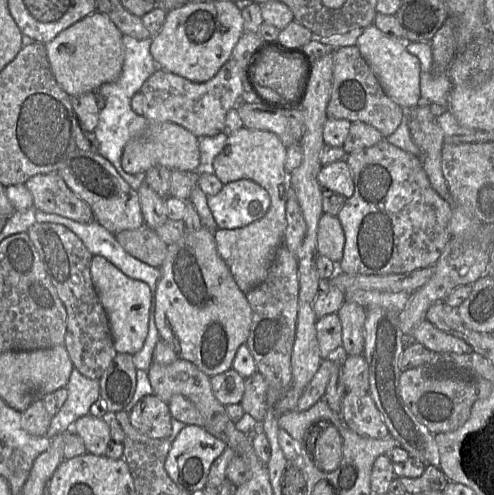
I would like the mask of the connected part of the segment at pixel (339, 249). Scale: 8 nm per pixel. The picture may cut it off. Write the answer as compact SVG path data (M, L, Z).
M322 214L317 229L317 251L336 265L343 257L345 235L337 215Z

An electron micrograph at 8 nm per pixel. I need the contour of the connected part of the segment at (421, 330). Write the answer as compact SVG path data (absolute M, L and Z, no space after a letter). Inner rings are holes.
M427 319L420 322L415 328L410 342L412 341L424 345L434 353L468 354L473 352L472 347L464 340L439 330Z

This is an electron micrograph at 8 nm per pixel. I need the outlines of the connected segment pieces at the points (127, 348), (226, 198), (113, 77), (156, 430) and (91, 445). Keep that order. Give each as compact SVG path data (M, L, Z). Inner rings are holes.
M93 256L90 264L92 283L107 314L113 345L117 353L134 355L140 351L149 329L151 291L143 281L126 276L103 256Z
M248 179L225 184L215 196L207 197L208 207L218 229L243 228L263 218L270 208L270 195Z
M95 11L61 31L45 44L48 61L59 86L71 97L116 81L124 61L123 34L103 13Z
M156 395L141 398L129 413L131 425L152 439L168 438L172 431L167 403Z
M88 414L76 420L71 429L81 437L87 453L105 456L112 437L109 425L103 418Z

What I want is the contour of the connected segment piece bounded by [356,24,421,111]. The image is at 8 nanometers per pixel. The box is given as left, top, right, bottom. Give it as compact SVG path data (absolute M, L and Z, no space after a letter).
M374 24L365 28L356 44L362 57L376 75L385 94L404 111L417 106L421 98L420 61L406 50L407 44L407 40L385 35Z

